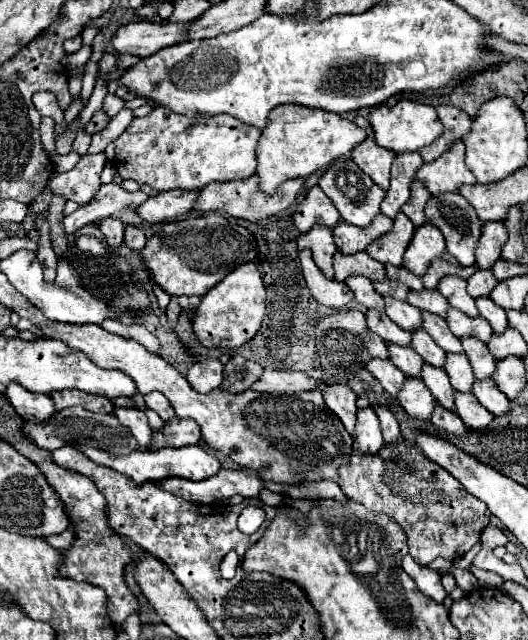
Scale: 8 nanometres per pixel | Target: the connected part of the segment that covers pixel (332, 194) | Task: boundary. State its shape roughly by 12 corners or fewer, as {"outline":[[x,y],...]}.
{"outline":[[352,158],[318,180],[342,220],[368,226],[384,190]]}

